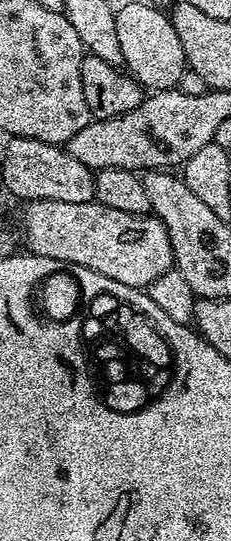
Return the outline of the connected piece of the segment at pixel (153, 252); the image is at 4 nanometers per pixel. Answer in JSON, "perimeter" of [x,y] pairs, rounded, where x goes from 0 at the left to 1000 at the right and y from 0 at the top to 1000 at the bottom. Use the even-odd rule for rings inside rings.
{"perimeter":[[[134,372],[104,381],[91,394],[91,423],[108,429],[108,453],[130,470],[212,482],[268,482],[281,494],[338,490],[394,501],[429,501],[429,508],[463,508],[463,516],[502,516],[515,523],[550,523],[550,530],[641,536],[688,508],[753,495],[740,442],[723,434],[723,420],[671,397],[550,397],[550,390],[498,390],[498,383],[446,383],[424,372],[377,375],[238,375],[234,372]]]}

